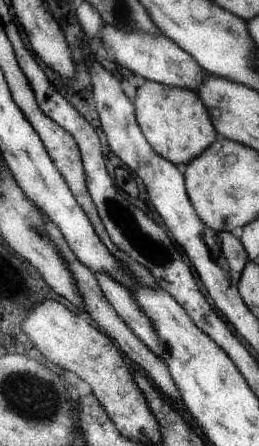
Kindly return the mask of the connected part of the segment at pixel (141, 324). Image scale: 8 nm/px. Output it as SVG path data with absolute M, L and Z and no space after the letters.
M91 270L91 272L97 278L101 292L103 292L109 304L113 306L115 314L131 328L138 340L141 340L153 354L157 357L163 356L165 346L159 342L157 331L153 328L153 324L149 322L149 318L143 314L143 310L137 306L131 292L125 290L125 286L115 280L111 274L107 274L103 270L101 272Z

